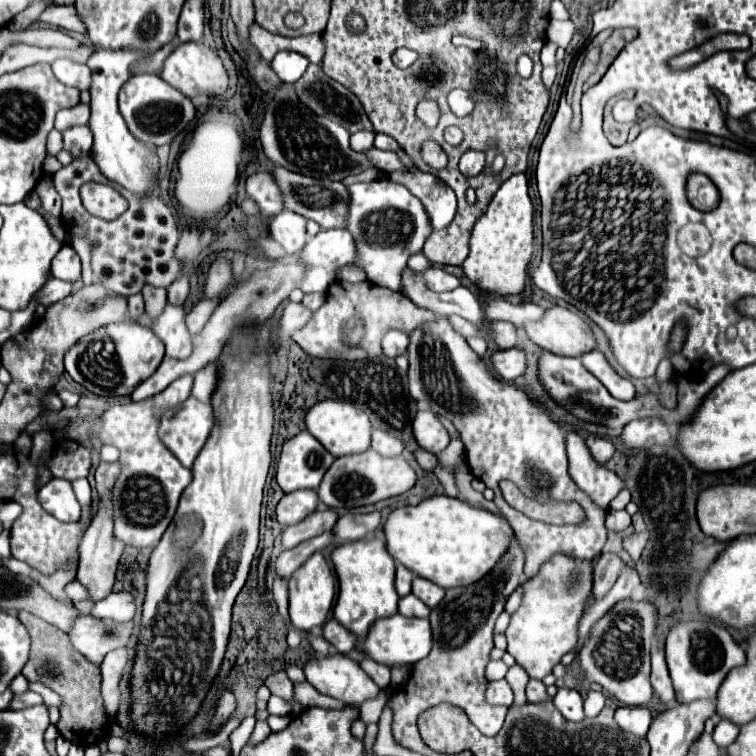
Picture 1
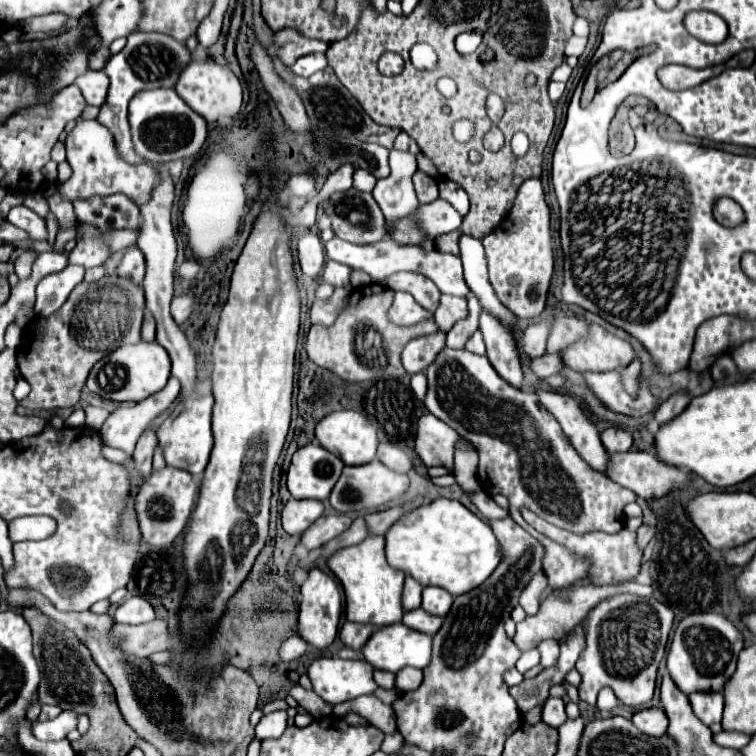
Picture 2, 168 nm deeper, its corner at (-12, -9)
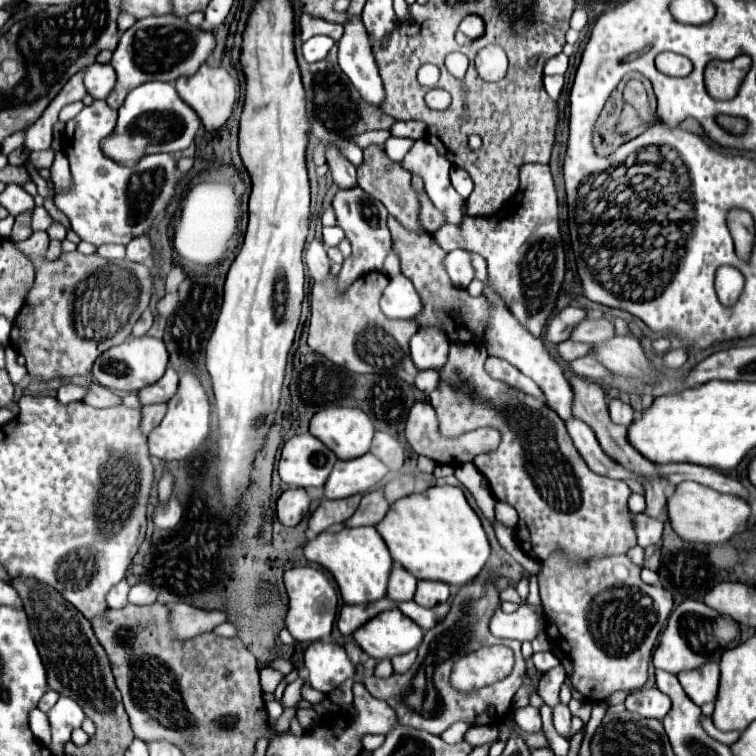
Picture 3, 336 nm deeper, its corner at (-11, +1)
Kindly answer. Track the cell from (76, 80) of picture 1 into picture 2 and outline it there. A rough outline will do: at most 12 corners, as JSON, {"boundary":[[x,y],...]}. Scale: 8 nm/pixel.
{"boundary":[[88,70],[76,80],[92,106],[106,102],[110,80],[100,70]]}

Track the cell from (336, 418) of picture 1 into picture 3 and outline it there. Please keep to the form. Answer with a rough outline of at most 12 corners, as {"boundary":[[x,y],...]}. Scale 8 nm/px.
{"boundary":[[327,406],[309,432],[337,458],[369,452],[373,422],[359,408]]}

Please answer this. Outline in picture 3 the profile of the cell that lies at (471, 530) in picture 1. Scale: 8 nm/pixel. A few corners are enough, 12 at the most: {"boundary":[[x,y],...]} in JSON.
{"boundary":[[463,490],[399,498],[375,528],[417,580],[463,586],[491,552]]}

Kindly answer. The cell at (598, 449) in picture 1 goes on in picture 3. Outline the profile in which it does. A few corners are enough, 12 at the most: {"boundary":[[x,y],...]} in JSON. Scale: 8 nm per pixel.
{"boundary":[[621,400],[609,402],[613,424],[629,428],[633,424],[633,408]]}

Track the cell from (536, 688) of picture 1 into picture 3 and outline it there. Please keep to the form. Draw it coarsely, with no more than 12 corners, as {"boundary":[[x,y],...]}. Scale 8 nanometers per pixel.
{"boundary":[[565,704],[553,708],[553,724],[561,736],[569,736],[571,712]]}

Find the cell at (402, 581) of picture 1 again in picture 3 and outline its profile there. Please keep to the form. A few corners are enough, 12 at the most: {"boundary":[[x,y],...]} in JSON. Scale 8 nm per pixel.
{"boundary":[[401,564],[391,572],[387,596],[405,602],[415,596],[417,578]]}

